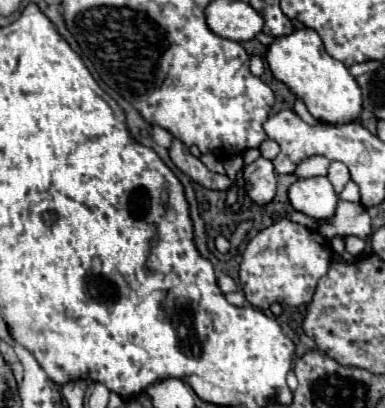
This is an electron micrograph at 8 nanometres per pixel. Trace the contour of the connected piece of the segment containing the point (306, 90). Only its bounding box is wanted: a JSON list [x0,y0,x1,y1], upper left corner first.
[267,29,363,125]

